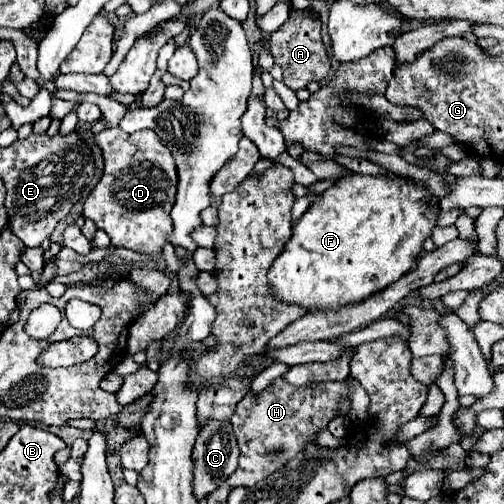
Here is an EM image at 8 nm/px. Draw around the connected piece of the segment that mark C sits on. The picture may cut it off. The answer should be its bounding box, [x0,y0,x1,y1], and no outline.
[192,421,238,503]

